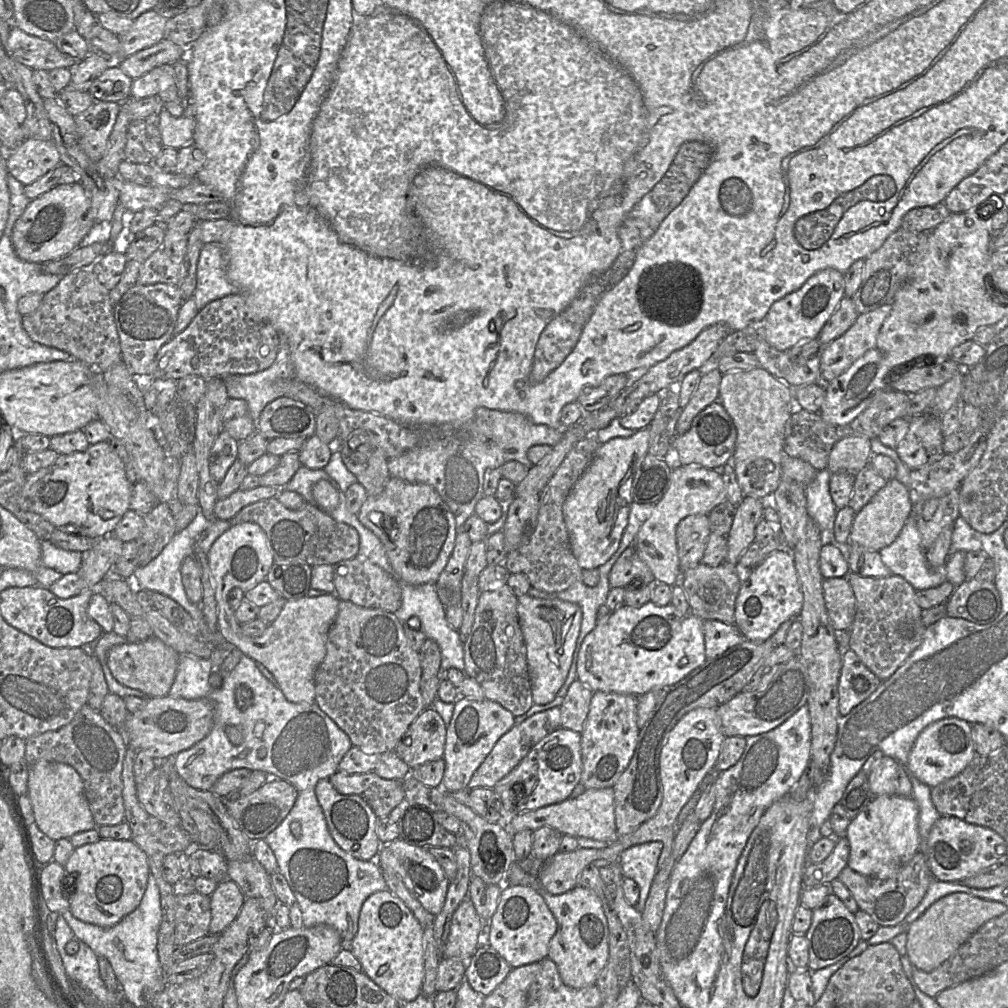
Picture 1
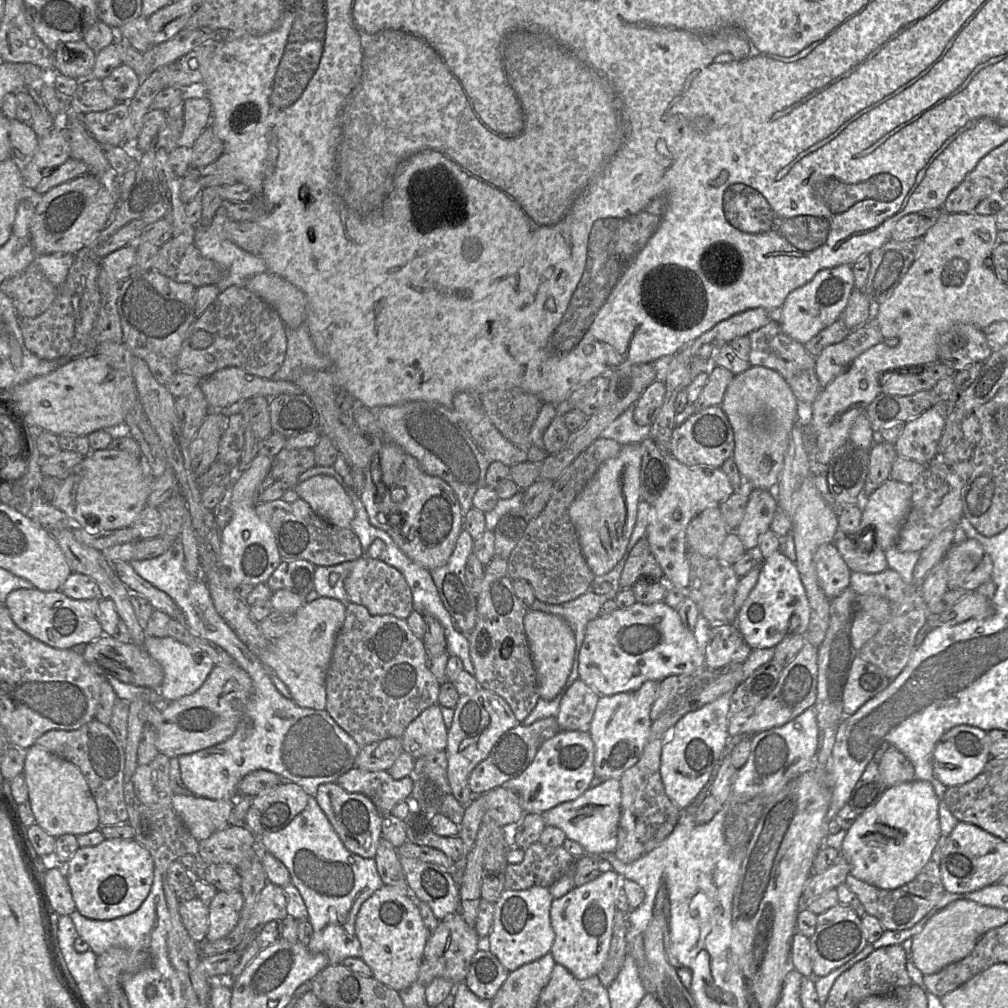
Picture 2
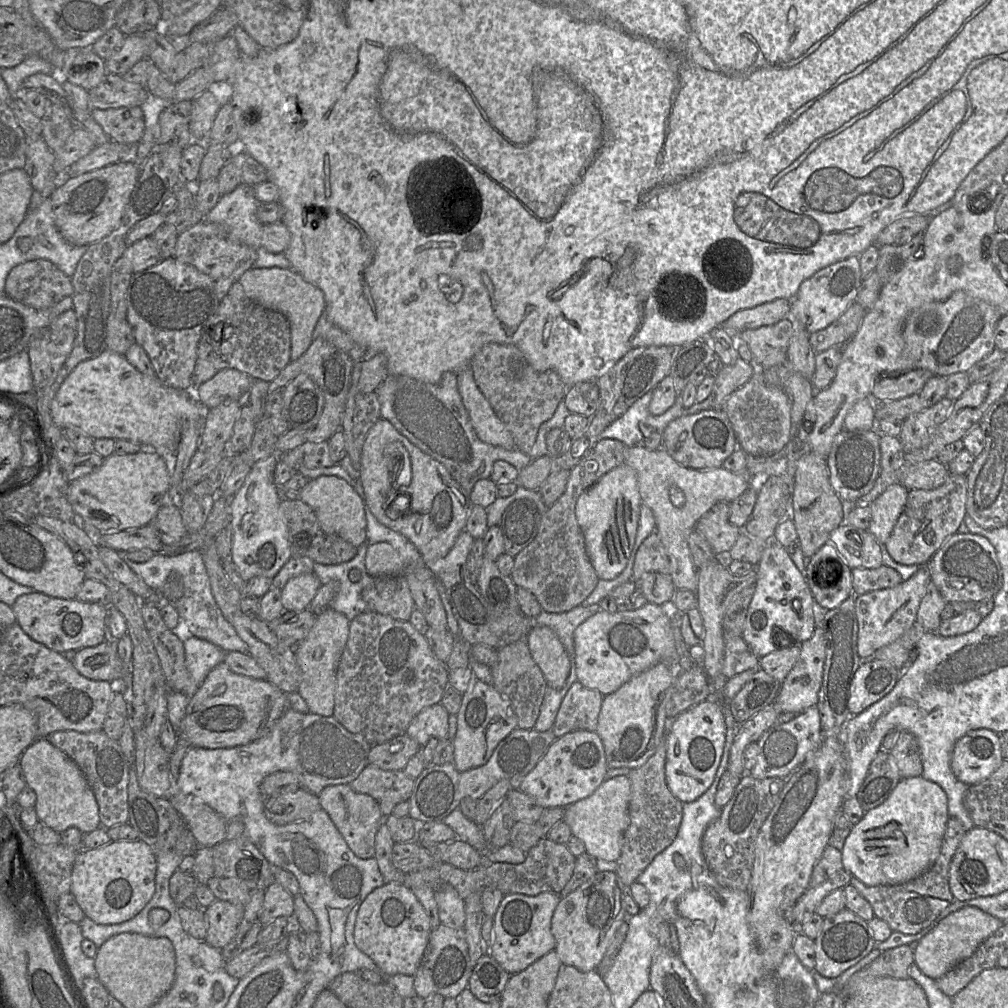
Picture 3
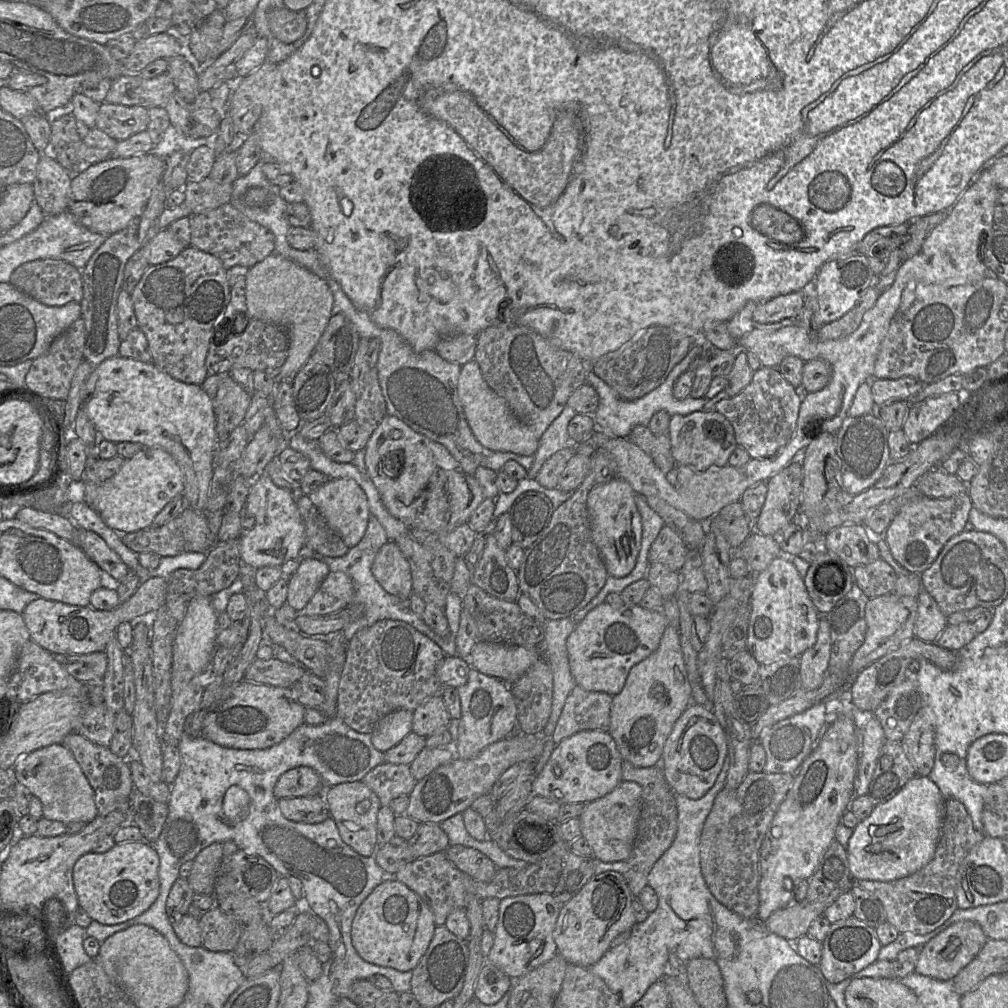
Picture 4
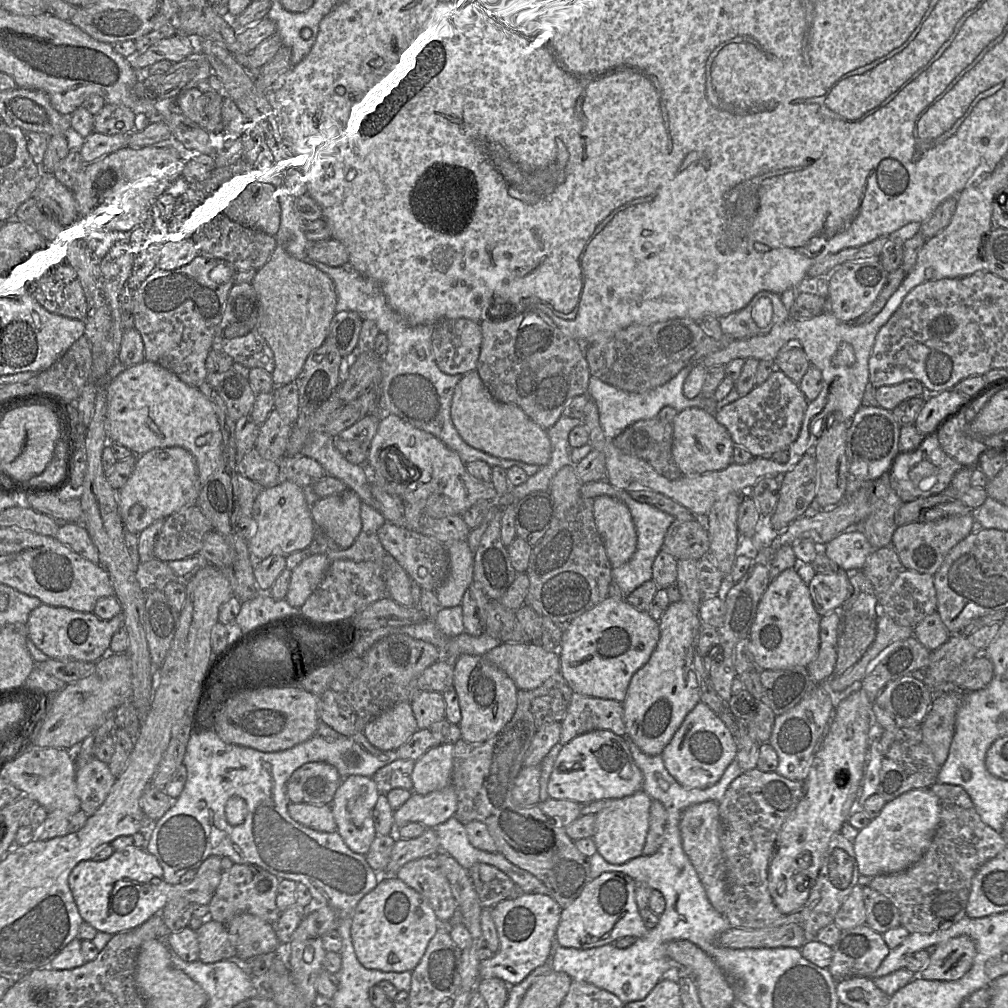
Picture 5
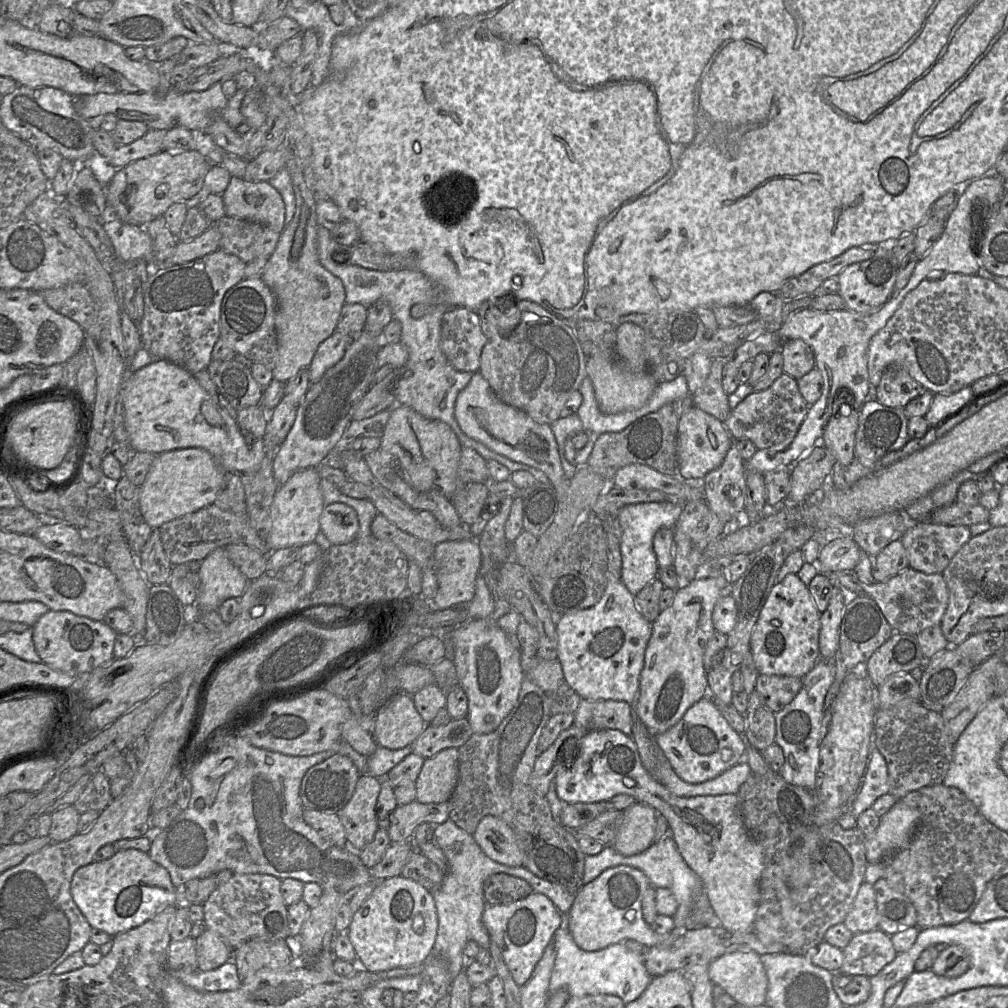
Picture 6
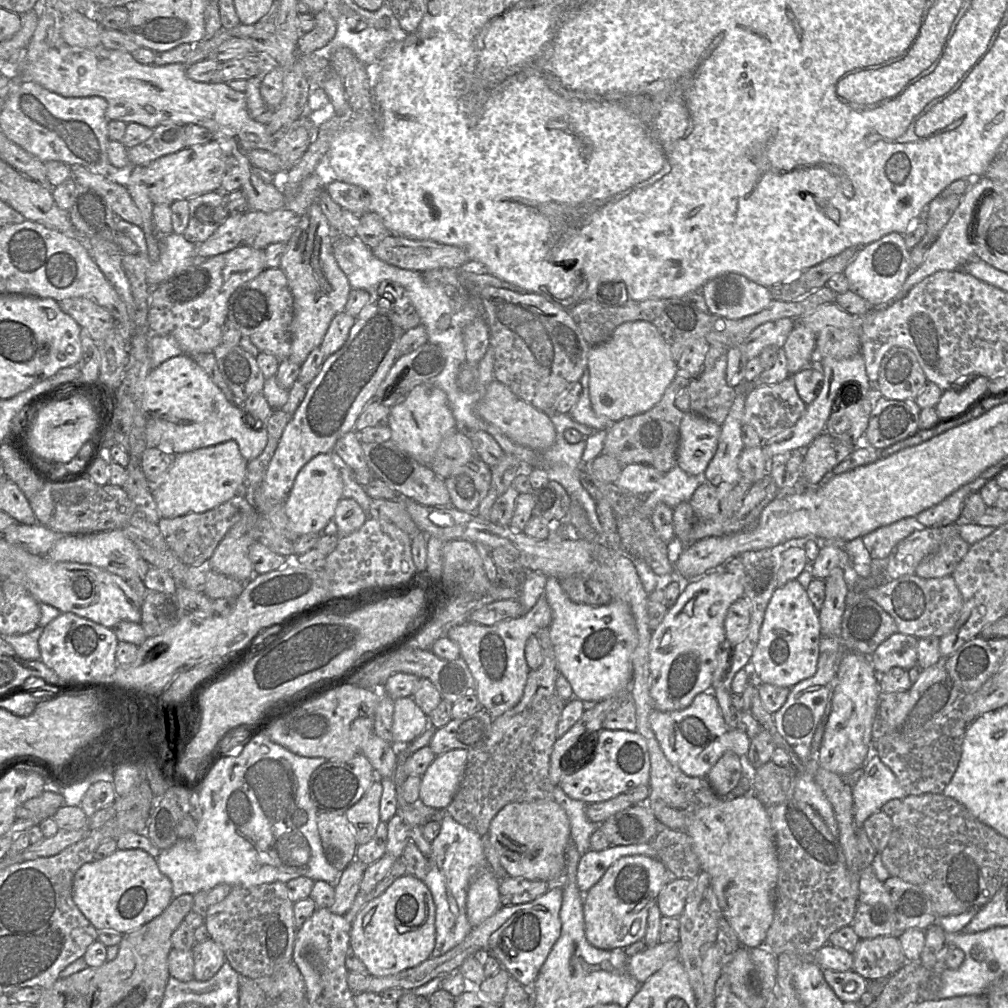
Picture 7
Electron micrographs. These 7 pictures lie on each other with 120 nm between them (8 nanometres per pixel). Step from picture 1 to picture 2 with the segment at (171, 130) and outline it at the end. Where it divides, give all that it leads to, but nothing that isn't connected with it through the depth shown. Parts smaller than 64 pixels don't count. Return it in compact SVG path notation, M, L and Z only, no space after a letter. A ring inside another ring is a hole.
M207 96L202 98L187 98L184 104L184 125L177 141L179 147L191 148L201 133L210 124L212 106Z

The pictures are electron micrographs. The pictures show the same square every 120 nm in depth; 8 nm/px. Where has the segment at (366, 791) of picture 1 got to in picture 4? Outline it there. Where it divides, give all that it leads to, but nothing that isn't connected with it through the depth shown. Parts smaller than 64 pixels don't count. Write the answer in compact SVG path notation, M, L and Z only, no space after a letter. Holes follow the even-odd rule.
M387 762L377 765L361 781L375 792L381 806L390 806L393 799L409 795L417 782L410 765Z

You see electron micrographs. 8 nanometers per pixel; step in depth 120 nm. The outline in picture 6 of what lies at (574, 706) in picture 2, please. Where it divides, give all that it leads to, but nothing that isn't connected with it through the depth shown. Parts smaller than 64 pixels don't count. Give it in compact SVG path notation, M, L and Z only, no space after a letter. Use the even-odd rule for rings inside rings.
M582 698L574 714L574 725L586 731L618 729L632 734L632 706L626 701Z

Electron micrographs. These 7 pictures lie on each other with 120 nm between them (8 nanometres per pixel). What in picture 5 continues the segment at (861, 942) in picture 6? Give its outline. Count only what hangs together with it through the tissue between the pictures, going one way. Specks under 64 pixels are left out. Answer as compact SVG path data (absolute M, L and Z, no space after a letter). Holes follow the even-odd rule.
M866 924L841 930L827 969L836 982L854 976L872 978L890 950L883 934Z

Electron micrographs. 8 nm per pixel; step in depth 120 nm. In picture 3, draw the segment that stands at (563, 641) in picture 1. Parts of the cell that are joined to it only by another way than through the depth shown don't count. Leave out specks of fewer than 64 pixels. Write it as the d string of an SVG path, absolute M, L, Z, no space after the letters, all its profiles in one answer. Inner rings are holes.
M534 624L527 635L527 645L535 663L541 669L547 686L560 689L570 671L570 660L552 629Z

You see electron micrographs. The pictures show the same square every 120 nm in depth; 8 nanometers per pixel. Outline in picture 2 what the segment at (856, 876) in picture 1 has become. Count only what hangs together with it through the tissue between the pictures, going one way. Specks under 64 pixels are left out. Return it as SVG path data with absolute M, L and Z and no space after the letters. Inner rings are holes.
M940 836L933 853L921 872L907 884L896 889L882 889L849 874L844 884L856 894L866 914L877 918L884 930L905 930L919 922L942 898L945 889L941 878L940 863L948 836Z

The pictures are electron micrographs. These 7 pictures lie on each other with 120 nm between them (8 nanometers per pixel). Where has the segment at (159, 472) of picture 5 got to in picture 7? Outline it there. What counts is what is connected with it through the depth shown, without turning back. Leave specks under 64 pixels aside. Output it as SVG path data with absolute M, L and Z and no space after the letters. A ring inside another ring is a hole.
M234 440L177 454L159 482L151 484L160 518L202 513L233 498L245 484L247 462Z

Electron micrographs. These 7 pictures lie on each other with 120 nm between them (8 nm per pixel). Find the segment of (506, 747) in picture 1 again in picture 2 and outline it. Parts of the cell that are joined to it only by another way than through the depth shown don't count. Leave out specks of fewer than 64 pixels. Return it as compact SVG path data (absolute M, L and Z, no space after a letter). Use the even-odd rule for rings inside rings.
M556 717L535 721L529 726L519 724L504 733L489 756L480 762L470 773L468 784L474 796L483 795L489 790L502 786L505 782L519 776L533 761L540 746L561 731Z

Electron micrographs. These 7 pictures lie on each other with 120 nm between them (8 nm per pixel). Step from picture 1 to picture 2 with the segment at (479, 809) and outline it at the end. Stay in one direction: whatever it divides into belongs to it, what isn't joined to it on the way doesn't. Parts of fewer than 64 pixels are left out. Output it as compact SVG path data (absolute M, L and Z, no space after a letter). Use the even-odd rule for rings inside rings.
M502 786L489 790L483 797L486 814L500 826L518 824L525 816L518 796Z

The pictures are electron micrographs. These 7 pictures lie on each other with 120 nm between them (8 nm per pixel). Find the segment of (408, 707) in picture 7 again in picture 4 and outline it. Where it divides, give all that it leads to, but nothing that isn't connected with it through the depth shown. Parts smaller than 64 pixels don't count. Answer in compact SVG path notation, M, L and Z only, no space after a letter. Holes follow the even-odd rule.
M399 709L384 716L371 732L373 746L386 752L412 732L414 711Z

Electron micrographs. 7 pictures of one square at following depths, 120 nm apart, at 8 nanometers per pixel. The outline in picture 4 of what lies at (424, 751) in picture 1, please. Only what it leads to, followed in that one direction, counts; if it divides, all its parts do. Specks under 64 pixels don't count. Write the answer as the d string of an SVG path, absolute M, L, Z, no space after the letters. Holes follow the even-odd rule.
M440 693L428 698L414 710L412 731L428 737L448 728L451 719Z

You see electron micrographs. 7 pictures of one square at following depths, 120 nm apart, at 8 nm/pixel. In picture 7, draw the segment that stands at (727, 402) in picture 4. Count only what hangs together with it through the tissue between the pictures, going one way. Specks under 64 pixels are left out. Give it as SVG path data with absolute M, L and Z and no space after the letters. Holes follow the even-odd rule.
M790 375L778 384L751 389L746 396L742 423L752 426L764 443L793 427L805 412L806 406Z

